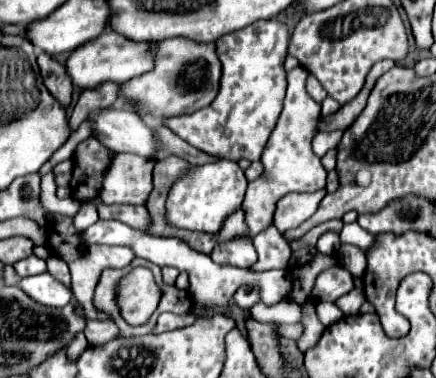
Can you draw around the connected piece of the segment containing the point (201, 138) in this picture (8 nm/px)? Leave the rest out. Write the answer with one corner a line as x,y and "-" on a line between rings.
278,19
256,21
240,31
220,37
216,41
216,51
222,63
222,83
212,105
198,109
188,117
170,117
160,123
168,125
178,137
212,157
230,161
258,161
282,111
286,93
284,59
288,55
288,41
288,27

